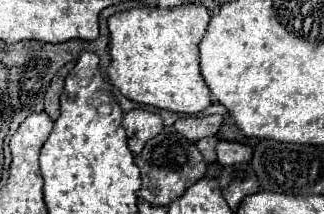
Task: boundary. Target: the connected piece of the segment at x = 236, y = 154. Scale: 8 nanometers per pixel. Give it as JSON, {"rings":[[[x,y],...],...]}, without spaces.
{"rings":[[[221,140],[217,144],[217,160],[225,166],[231,164],[241,164],[241,162],[249,162],[251,160],[251,148],[239,142],[229,142],[229,140]]]}

